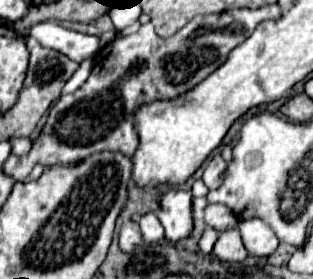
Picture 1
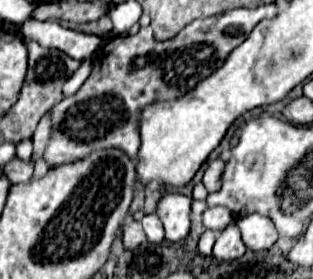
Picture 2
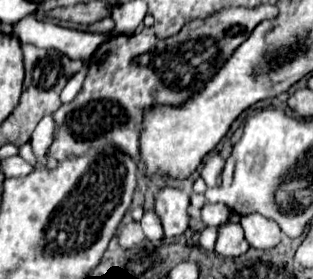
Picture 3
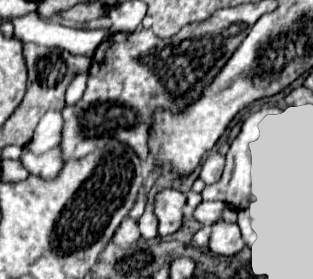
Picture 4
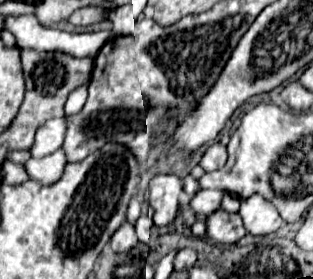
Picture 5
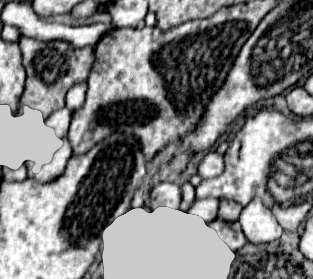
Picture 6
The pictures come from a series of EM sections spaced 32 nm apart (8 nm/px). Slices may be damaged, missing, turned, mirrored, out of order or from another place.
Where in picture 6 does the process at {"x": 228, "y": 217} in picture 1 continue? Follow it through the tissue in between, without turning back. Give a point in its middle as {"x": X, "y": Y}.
{"x": 204, "y": 211}

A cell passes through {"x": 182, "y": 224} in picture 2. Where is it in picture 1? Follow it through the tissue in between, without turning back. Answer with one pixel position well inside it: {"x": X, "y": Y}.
{"x": 175, "y": 210}

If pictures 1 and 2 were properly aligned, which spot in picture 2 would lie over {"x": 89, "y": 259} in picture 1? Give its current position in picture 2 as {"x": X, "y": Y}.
{"x": 93, "y": 257}

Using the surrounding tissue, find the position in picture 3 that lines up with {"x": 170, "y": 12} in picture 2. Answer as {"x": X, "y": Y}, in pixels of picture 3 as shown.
{"x": 171, "y": 10}

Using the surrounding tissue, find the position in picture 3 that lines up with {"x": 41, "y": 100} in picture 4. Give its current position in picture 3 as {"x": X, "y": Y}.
{"x": 37, "y": 103}

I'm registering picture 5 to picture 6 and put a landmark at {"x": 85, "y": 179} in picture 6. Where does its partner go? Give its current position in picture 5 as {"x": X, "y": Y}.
{"x": 82, "y": 185}

